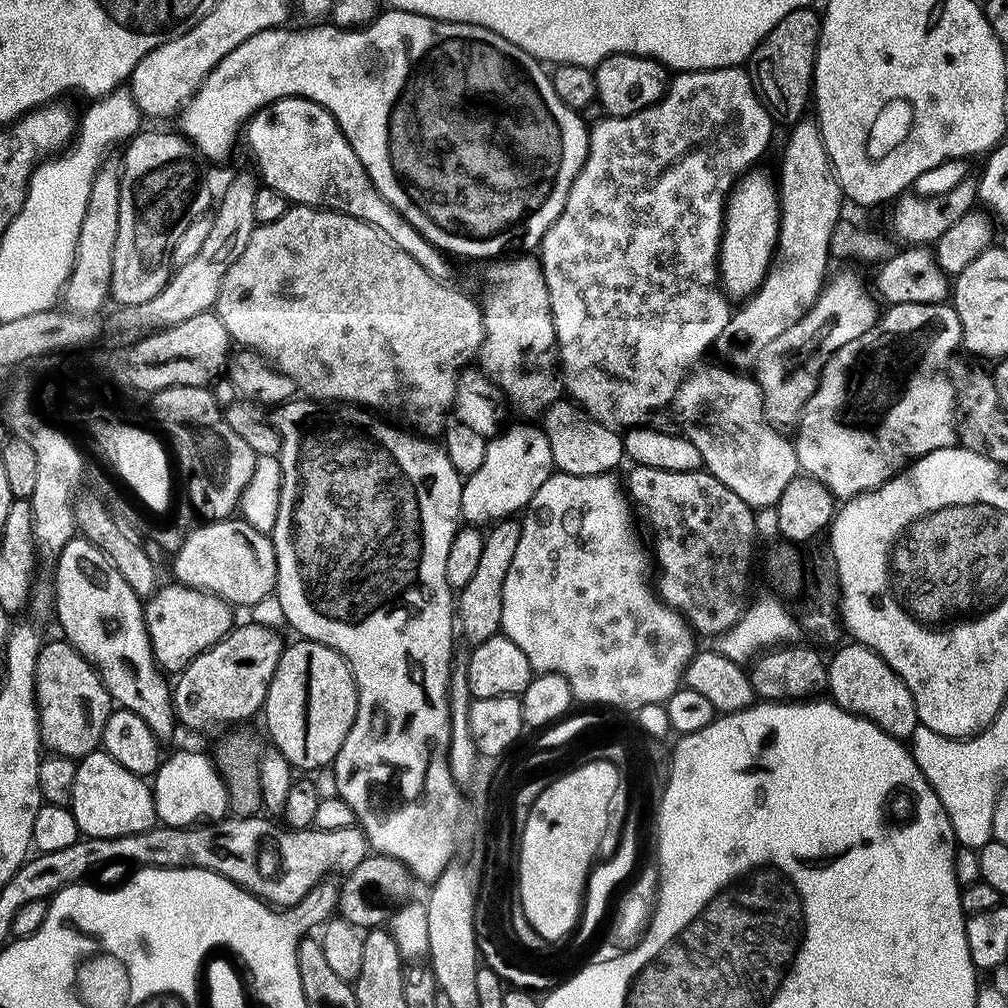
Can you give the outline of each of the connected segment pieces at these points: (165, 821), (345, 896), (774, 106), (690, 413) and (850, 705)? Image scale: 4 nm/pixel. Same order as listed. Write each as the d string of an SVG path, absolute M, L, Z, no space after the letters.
M176 752L169 760L167 757L156 769L151 789L152 797L156 799L156 819L161 825L191 828L229 815L226 786L216 773L215 763L200 752Z
M369 854L343 877L340 884L339 919L350 922L361 930L381 927L393 909L403 905L412 896L412 884L414 885L412 871L405 864L389 856Z
M811 7L800 8L796 12L786 14L770 34L761 38L759 46L752 52L750 57L750 75L757 92L760 93L760 99L768 105L769 112L777 121L785 120L792 124L804 112L804 106L809 105L810 93L812 92L812 73L816 67L816 44L820 41L821 17L812 13Z
M728 368L693 371L680 385L680 412L685 422L692 424L686 429L686 435L698 446L700 463L711 476L730 486L730 490L754 510L768 510L776 505L782 498L782 490L798 475L796 445L768 425L764 417L764 396L748 377L751 375Z
M841 643L835 649L837 652L833 654L832 660L830 656L827 661L827 695L838 707L844 708L856 716L866 717L896 740L907 741L920 724L914 694L910 694L906 682L902 682L902 678L898 678L894 669L877 652L870 650L864 644L847 643Z

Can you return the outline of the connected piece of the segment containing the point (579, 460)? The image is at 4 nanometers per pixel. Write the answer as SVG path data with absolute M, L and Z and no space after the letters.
M561 398L550 405L542 420L555 471L575 476L603 476L616 470L612 468L625 459L621 433L616 433L617 429L611 423L571 399Z

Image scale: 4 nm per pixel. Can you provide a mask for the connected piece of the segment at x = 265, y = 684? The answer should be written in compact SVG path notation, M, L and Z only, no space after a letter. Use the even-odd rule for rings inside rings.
M255 622L237 623L214 646L207 648L198 658L184 667L175 677L172 688L172 706L181 725L196 732L208 732L211 728L223 729L248 722L252 715L264 707L274 670L286 647L286 640L275 627ZM224 724L224 725L223 725Z

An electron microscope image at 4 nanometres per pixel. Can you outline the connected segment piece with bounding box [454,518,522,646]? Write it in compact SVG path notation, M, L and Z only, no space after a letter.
M516 518L497 520L483 533L483 538L482 558L478 558L478 566L474 566L474 574L470 574L470 582L466 582L466 586L459 589L458 599L454 604L459 635L461 632L472 646L486 642L486 638L497 635L501 631L502 586L506 582L506 574L510 571L510 561L514 559L518 538L522 538L520 520Z

